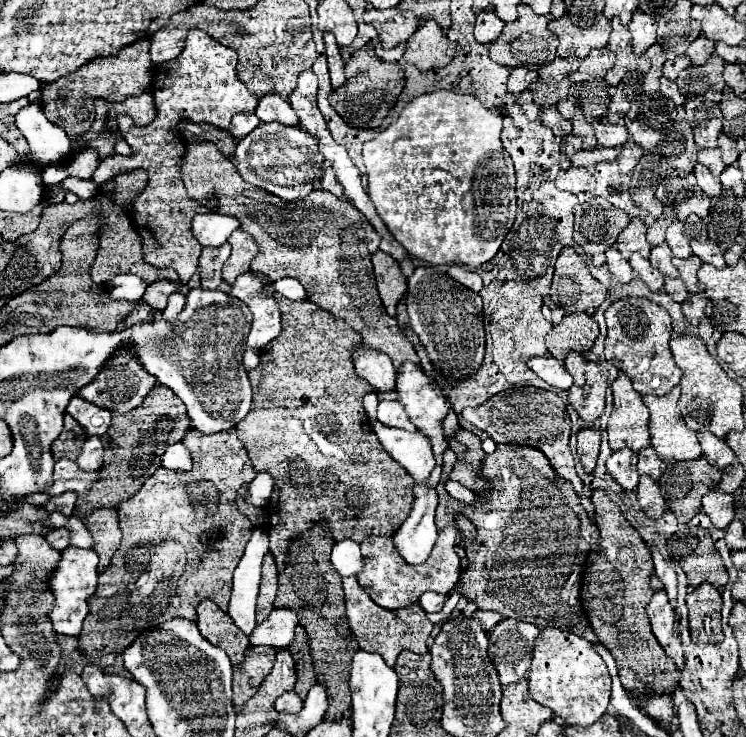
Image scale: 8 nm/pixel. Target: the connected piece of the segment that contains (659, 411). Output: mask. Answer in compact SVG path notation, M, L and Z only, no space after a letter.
M676 386L666 396L652 396L652 394L644 396L644 404L650 410L650 438L652 438L652 446L654 446L656 454L660 456L660 460L666 462L666 464L674 464L674 462L682 462L682 460L694 460L694 458L702 456L696 432L686 428L686 424L684 424L684 420L680 416L678 398L680 398L680 386Z

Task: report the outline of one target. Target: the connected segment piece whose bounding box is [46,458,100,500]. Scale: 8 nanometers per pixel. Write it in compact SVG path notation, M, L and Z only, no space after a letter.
M60 458L54 466L54 482L46 488L46 494L58 496L58 494L72 490L78 494L78 500L80 500L88 494L90 486L98 480L100 480L100 470L86 472L86 470L78 468L76 462L72 462L68 458Z

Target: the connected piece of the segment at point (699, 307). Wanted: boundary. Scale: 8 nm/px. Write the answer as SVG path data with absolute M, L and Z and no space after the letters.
M702 294L696 296L688 296L686 302L682 302L682 314L686 316L686 320L690 324L700 324L700 320L704 318L704 306L706 306L706 298Z

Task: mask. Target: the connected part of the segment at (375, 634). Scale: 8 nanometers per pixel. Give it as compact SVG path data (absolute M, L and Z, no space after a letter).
M356 576L344 578L344 594L346 594L346 618L350 624L350 630L356 636L356 642L366 652L378 652L388 666L394 666L396 656L402 650L412 650L416 654L428 652L426 640L432 632L432 622L428 620L426 612L418 604L410 604L400 610L386 610L372 602L372 598L366 594L366 590L358 584Z

